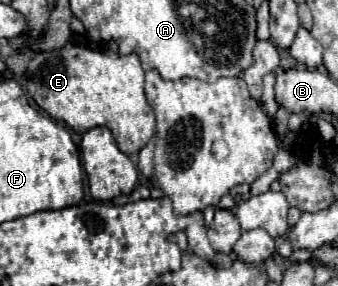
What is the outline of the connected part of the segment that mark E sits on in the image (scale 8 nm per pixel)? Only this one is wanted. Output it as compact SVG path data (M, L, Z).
M69 44L53 52L37 52L27 66L27 90L31 98L49 116L53 116L55 120L63 120L75 132L87 132L89 128L95 128L95 126L109 128L115 136L119 150L127 156L137 154L155 134L155 114L145 100L143 80L145 80L145 72L141 68L137 54L119 56L111 51L89 50L75 44Z

